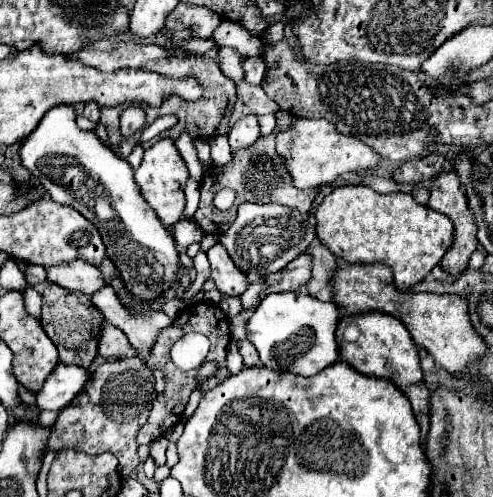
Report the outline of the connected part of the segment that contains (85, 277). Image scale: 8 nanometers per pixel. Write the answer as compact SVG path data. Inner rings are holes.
M71 261L67 265L51 265L47 267L47 281L55 283L63 289L69 291L79 291L85 295L93 295L95 291L99 291L105 281L101 271L87 263L87 261Z

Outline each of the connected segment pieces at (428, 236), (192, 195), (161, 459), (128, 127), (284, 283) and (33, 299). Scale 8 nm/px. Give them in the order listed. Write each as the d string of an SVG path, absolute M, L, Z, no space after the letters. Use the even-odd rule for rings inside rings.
M335 187L319 205L317 237L347 263L381 261L391 267L395 287L407 289L423 281L453 245L455 227L449 217L419 205L411 195L377 193L371 187Z
M191 177L187 179L187 185L185 185L185 197L187 197L187 207L185 207L185 219L193 217L195 211L197 211L197 203L199 203L199 183L193 181Z
M159 437L157 441L151 443L151 455L153 455L153 461L155 461L157 467L159 467L159 465L165 465L165 451L167 451L167 445L169 445L167 437Z
M129 105L121 115L121 133L127 137L145 123L145 111L139 105Z
M307 253L299 255L295 261L291 261L283 271L271 273L265 277L265 287L259 295L263 299L269 293L283 293L283 291L299 291L311 277L311 257Z
M25 289L25 309L35 319L41 319L41 295L35 289Z

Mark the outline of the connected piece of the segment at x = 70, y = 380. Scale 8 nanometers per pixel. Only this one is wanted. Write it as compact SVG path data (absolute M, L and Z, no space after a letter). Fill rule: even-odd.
M59 363L53 369L51 377L47 377L43 389L37 393L37 407L51 411L65 409L79 395L87 379L89 379L87 369Z

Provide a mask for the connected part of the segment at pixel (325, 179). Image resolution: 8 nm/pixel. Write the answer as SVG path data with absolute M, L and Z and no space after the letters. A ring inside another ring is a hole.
M295 119L289 131L277 135L277 151L287 157L287 169L299 189L331 185L343 173L371 171L379 165L379 157L369 145L363 145L357 137L341 135L335 125L323 119Z

